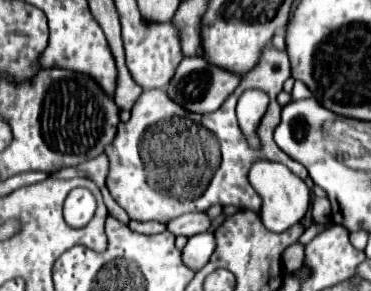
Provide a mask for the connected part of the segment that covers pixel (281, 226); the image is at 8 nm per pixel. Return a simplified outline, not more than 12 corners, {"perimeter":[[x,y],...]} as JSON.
{"perimeter":[[255,162],[261,222],[285,232],[309,210],[311,192],[287,166]]}

